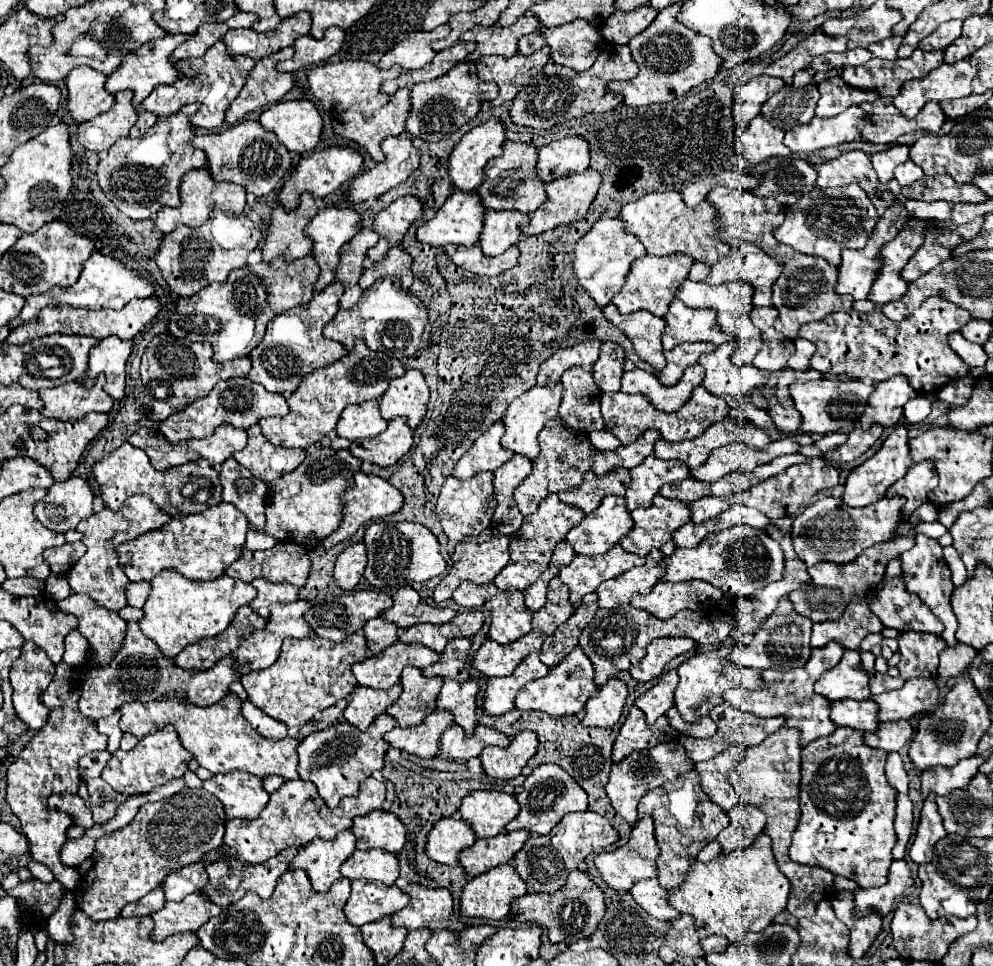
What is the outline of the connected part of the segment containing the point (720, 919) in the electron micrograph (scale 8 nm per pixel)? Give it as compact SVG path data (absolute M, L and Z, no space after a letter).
M761 834L749 848L723 854L709 864L693 862L681 890L669 892L669 902L677 912L695 918L695 928L701 938L717 934L729 938L729 942L741 942L745 932L761 932L781 910L785 910L789 892L791 882L777 868L771 838Z

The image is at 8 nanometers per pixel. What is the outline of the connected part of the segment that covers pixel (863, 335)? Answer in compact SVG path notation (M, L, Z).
M927 298L909 318L905 318L901 322L889 320L883 312L869 312L869 314L857 312L857 310L833 312L829 316L825 316L823 320L805 324L801 328L801 338L807 338L817 346L817 352L811 358L811 368L815 368L819 372L833 374L833 376L847 374L847 376L859 378L859 380L869 378L873 382L883 382L885 378L891 378L893 374L905 374L917 392L933 394L951 380L971 376L973 368L967 366L947 344L947 336L951 332L959 332L969 320L971 320L969 312L965 312L961 306L953 306L953 302L945 302L943 298Z

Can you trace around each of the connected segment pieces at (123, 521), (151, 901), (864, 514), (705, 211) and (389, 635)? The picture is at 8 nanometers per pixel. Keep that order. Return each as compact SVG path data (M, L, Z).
M145 496L129 498L119 512L103 508L103 512L91 514L89 518L81 520L77 524L77 530L83 534L81 542L87 546L87 552L75 562L75 566L67 574L71 590L77 594L87 594L93 602L97 602L99 606L105 606L107 610L119 610L119 608L127 606L129 578L125 578L125 572L119 566L117 546L125 544L149 530L157 530L165 522L169 522L169 516L163 514L161 510L157 510L157 506L153 506L151 498L145 498Z
M159 886L159 890L153 890L149 896L145 896L141 902L135 902L135 904L127 904L123 910L121 910L121 916L123 918L133 918L133 916L149 916L157 910L161 910L165 906L165 896L163 896L163 890Z
M893 496L893 498L881 498L875 504L863 506L863 508L851 508L843 504L839 498L823 498L811 504L801 516L793 520L793 546L799 554L799 558L807 564L813 566L819 560L827 562L851 562L857 558L865 548L877 544L877 542L887 542L895 536L897 526L901 524L901 506L905 504L903 496Z
M671 190L671 192L651 192L645 194L643 198L629 202L621 214L625 220L625 230L629 230L631 234L635 234L643 246L647 248L647 254L655 254L655 256L667 256L673 252L683 252L693 256L693 260L697 262L707 262L707 264L715 264L717 258L723 258L725 254L729 254L731 246L719 238L715 238L717 234L717 226L719 226L719 216L717 210L711 202L703 200L699 206L689 208L681 194Z
M381 616L375 620L369 620L363 630L365 630L367 646L373 654L379 654L383 648L397 642L397 626Z

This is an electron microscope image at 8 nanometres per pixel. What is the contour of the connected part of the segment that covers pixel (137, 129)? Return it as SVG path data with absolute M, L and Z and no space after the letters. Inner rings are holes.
M137 108L137 112L139 112L139 120L137 120L137 124L131 128L131 134L129 134L129 136L133 136L133 138L139 138L143 132L147 132L147 130L159 120L155 114L147 112L145 108Z

